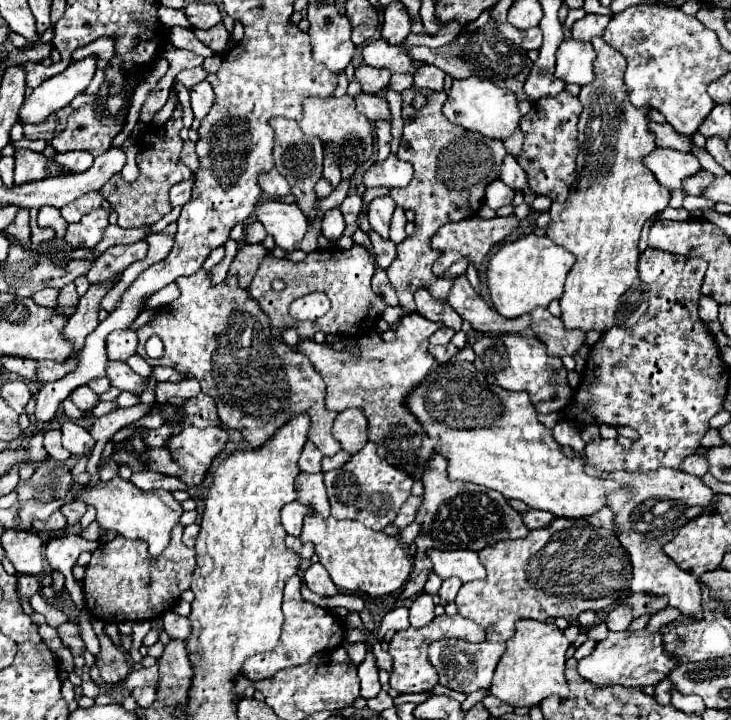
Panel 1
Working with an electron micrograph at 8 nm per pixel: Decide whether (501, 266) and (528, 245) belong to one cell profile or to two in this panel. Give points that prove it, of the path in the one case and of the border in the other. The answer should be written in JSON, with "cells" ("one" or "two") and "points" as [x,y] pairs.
{"cells":"one","points":[[516,260]]}

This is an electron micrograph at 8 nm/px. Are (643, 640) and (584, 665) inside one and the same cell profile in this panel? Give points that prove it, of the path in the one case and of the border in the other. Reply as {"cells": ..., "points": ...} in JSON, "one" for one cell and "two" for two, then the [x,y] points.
{"cells":"one","points":[[615,659]]}

